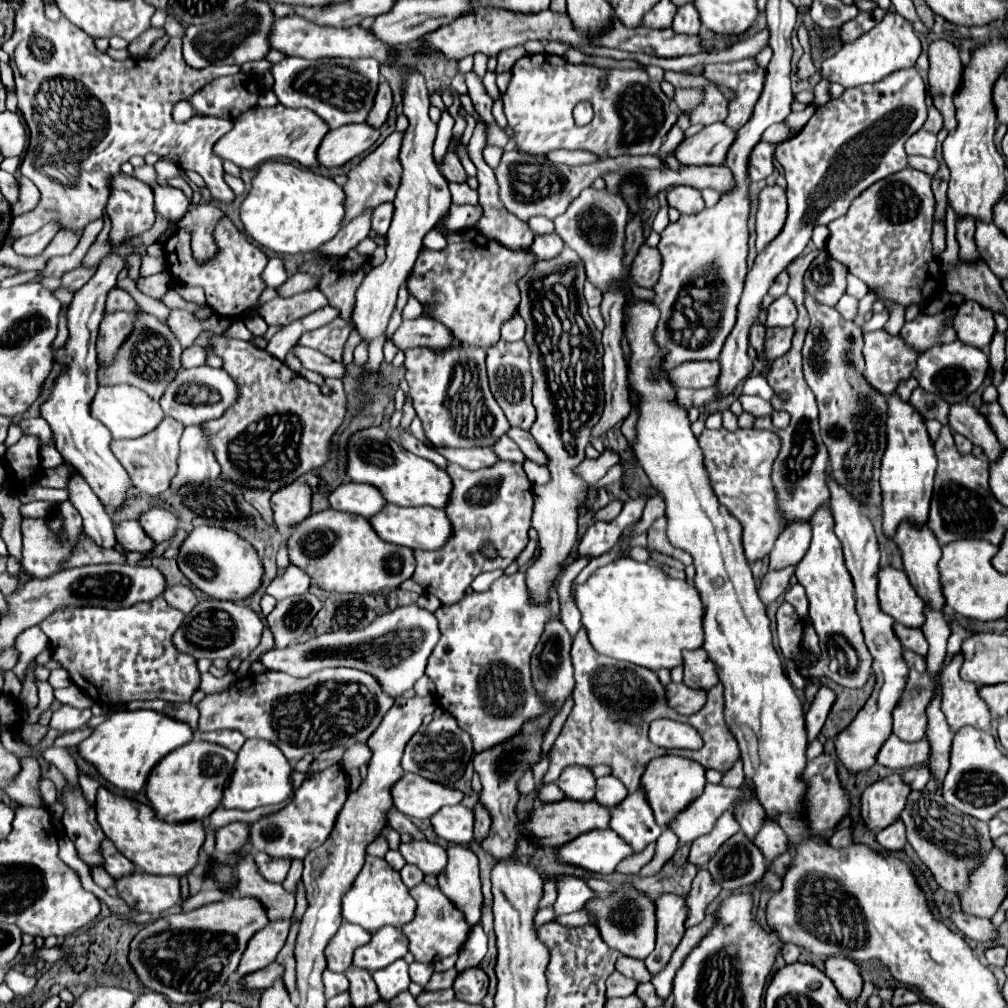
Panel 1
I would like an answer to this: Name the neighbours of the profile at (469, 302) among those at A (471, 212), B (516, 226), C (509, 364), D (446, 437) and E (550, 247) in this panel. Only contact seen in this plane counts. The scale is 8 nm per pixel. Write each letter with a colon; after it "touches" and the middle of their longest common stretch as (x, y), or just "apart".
A: touches (458, 230)
B: touches (497, 241)
C: touches (493, 344)
D: touches (472, 346)
E: touches (533, 253)

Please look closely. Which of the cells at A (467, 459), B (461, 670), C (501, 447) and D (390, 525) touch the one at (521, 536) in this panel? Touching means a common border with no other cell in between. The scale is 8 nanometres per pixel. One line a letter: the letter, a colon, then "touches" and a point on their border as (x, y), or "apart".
A: touches (472, 469)
B: touches (453, 603)
C: touches (511, 461)
D: touches (448, 541)

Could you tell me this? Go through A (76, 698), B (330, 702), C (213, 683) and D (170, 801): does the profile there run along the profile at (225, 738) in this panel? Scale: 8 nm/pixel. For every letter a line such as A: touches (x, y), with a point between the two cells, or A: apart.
A: apart
B: touches (226, 729)
C: apart
D: touches (217, 743)

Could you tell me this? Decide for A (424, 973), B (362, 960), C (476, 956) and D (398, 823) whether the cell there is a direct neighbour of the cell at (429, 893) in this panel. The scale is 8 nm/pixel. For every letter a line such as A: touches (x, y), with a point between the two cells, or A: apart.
A: touches (424, 962)
B: touches (407, 938)
C: touches (465, 940)
D: apart

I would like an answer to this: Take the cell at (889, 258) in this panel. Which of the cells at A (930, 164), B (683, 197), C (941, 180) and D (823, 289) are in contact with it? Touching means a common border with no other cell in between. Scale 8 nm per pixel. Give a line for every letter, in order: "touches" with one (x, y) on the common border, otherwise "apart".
A: touches (920, 171)
B: apart
C: touches (934, 197)
D: touches (837, 260)

